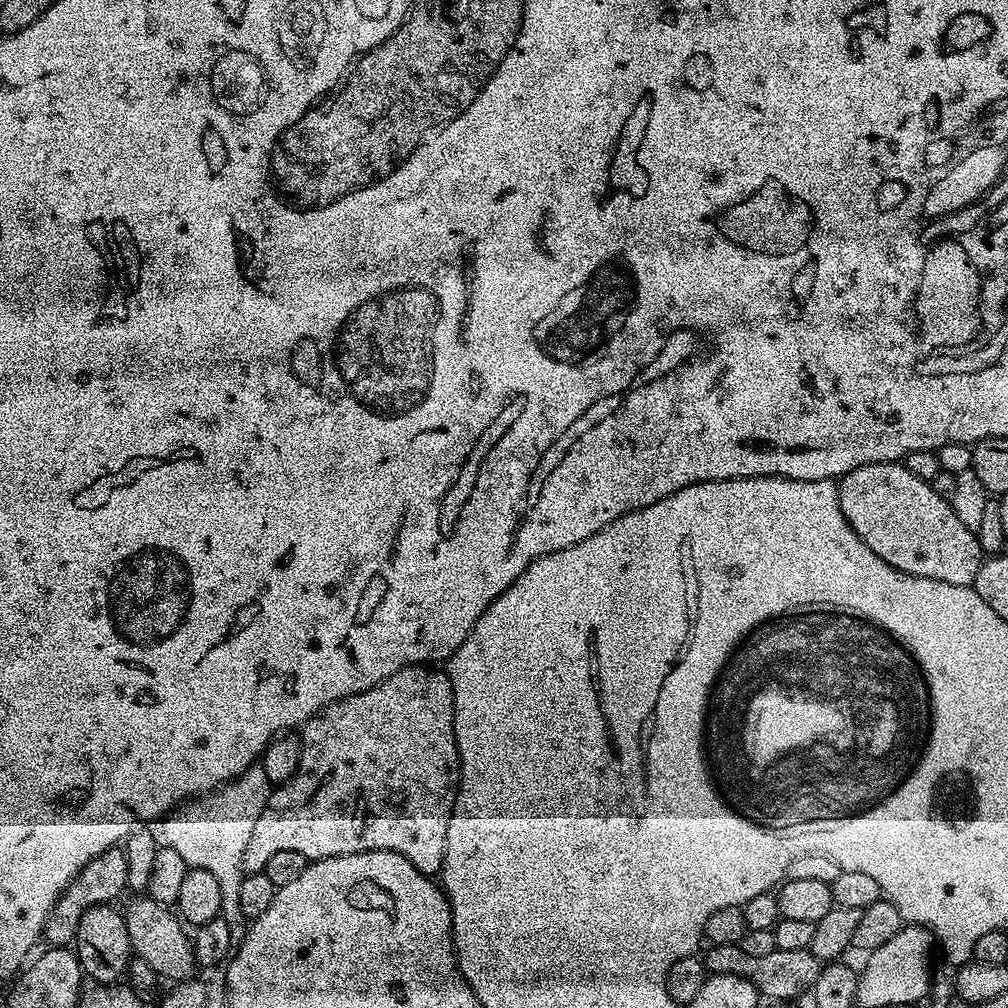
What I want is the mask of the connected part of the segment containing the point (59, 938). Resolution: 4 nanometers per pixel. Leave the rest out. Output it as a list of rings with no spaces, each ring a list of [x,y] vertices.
[[[117,846],[106,850],[98,858],[86,862],[76,877],[68,883],[64,893],[54,902],[54,910],[44,923],[43,939],[51,947],[66,948],[76,939],[78,922],[82,922],[82,914],[99,904],[112,904],[116,902],[128,888],[128,871],[126,870],[126,854],[123,847]]]

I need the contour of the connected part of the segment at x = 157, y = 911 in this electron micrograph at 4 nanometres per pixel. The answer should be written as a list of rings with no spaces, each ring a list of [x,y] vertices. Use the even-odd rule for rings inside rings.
[[[149,896],[135,897],[127,907],[124,908],[124,921],[126,922],[127,933],[130,934],[131,946],[133,953],[146,959],[150,963],[159,977],[168,978],[170,982],[179,982],[184,979],[189,979],[196,970],[195,956],[192,952],[192,943],[189,933],[180,918],[175,914],[173,909],[167,905],[159,903],[157,900]]]

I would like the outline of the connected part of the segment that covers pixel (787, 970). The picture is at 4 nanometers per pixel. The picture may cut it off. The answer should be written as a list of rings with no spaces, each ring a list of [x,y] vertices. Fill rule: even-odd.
[[[714,944],[707,949],[708,953],[703,953],[702,959],[704,967],[714,976],[737,976],[746,978],[756,987],[757,993],[761,997],[769,996],[772,1000],[796,1000],[800,995],[807,993],[814,986],[822,967],[822,961],[809,949],[802,950],[782,950],[777,948],[776,951],[766,954],[766,958],[758,958],[754,954],[746,954],[739,944]]]

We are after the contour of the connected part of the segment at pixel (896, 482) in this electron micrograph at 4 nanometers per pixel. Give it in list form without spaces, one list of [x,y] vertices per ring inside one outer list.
[[[893,462],[890,464],[867,464],[866,466],[858,466],[854,470],[846,473],[845,476],[839,477],[838,487],[840,489],[842,514],[846,518],[846,522],[850,522],[850,526],[856,531],[858,538],[862,538],[862,542],[866,542],[866,546],[870,546],[870,550],[874,550],[874,554],[878,554],[878,558],[882,558],[891,568],[896,569],[898,572],[914,574],[915,576],[930,578],[938,582],[950,582],[954,586],[975,585],[976,575],[982,563],[982,553],[976,533],[971,532],[966,526],[962,526],[962,521],[958,519],[958,514],[954,514],[951,503],[941,498],[940,495],[932,489],[929,481],[923,480],[922,478],[914,478],[914,474],[910,474],[910,470],[906,470],[903,463]]]

